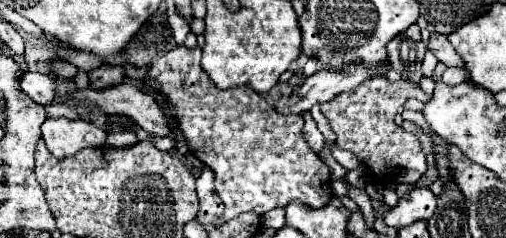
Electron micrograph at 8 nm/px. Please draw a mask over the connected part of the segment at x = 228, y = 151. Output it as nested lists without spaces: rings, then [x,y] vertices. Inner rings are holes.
[[[176,46],[148,68],[146,80],[160,86],[160,94],[166,100],[166,114],[174,118],[178,130],[188,142],[190,152],[216,174],[216,188],[226,204],[222,218],[230,220],[242,212],[264,214],[276,206],[286,206],[292,200],[300,200],[310,208],[326,206],[332,198],[332,176],[330,168],[304,138],[304,118],[300,114],[276,112],[258,92],[250,90],[250,86],[240,86],[238,90],[218,90],[200,68],[200,58],[200,48]]]

